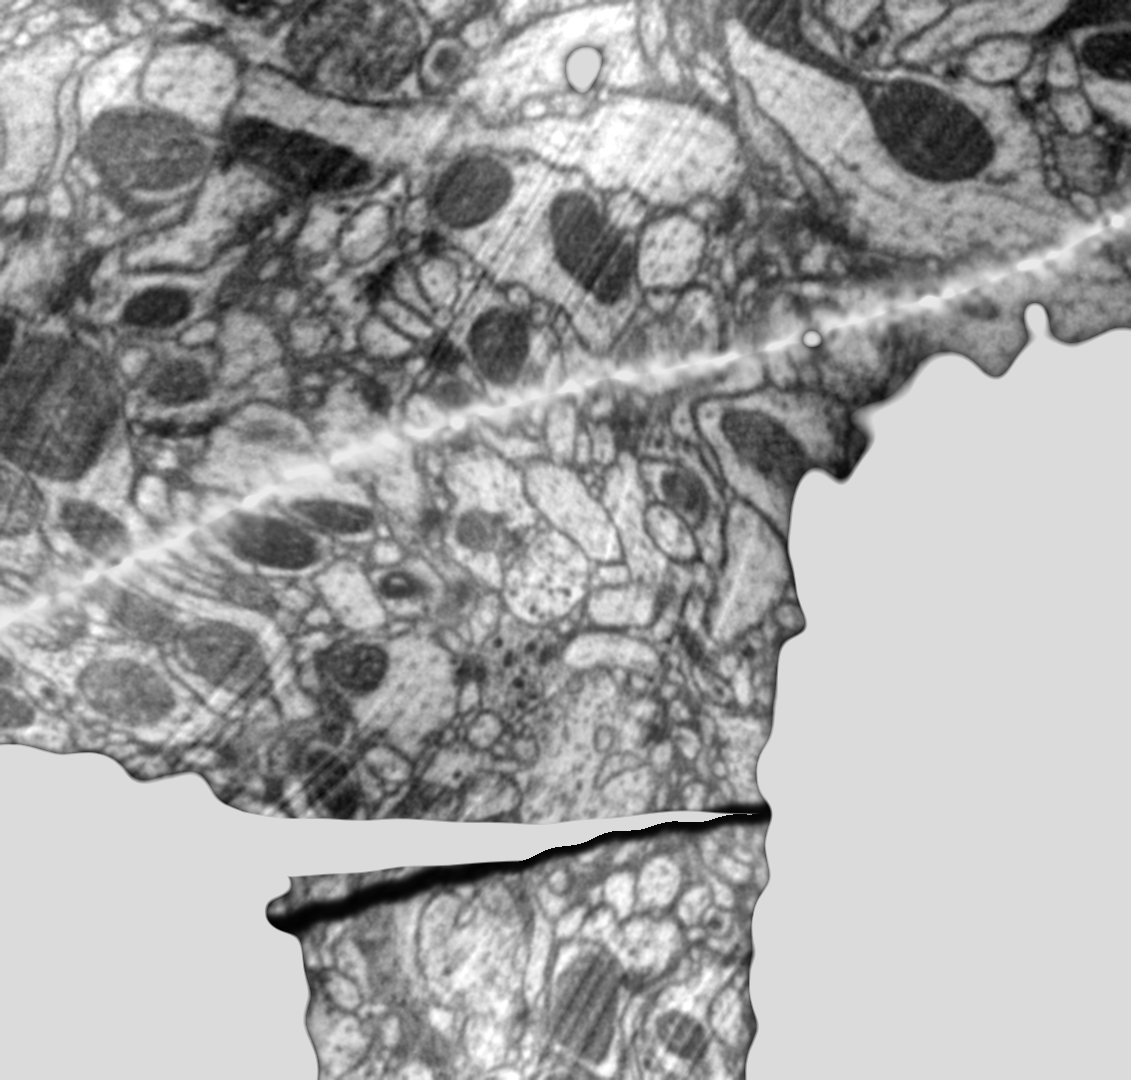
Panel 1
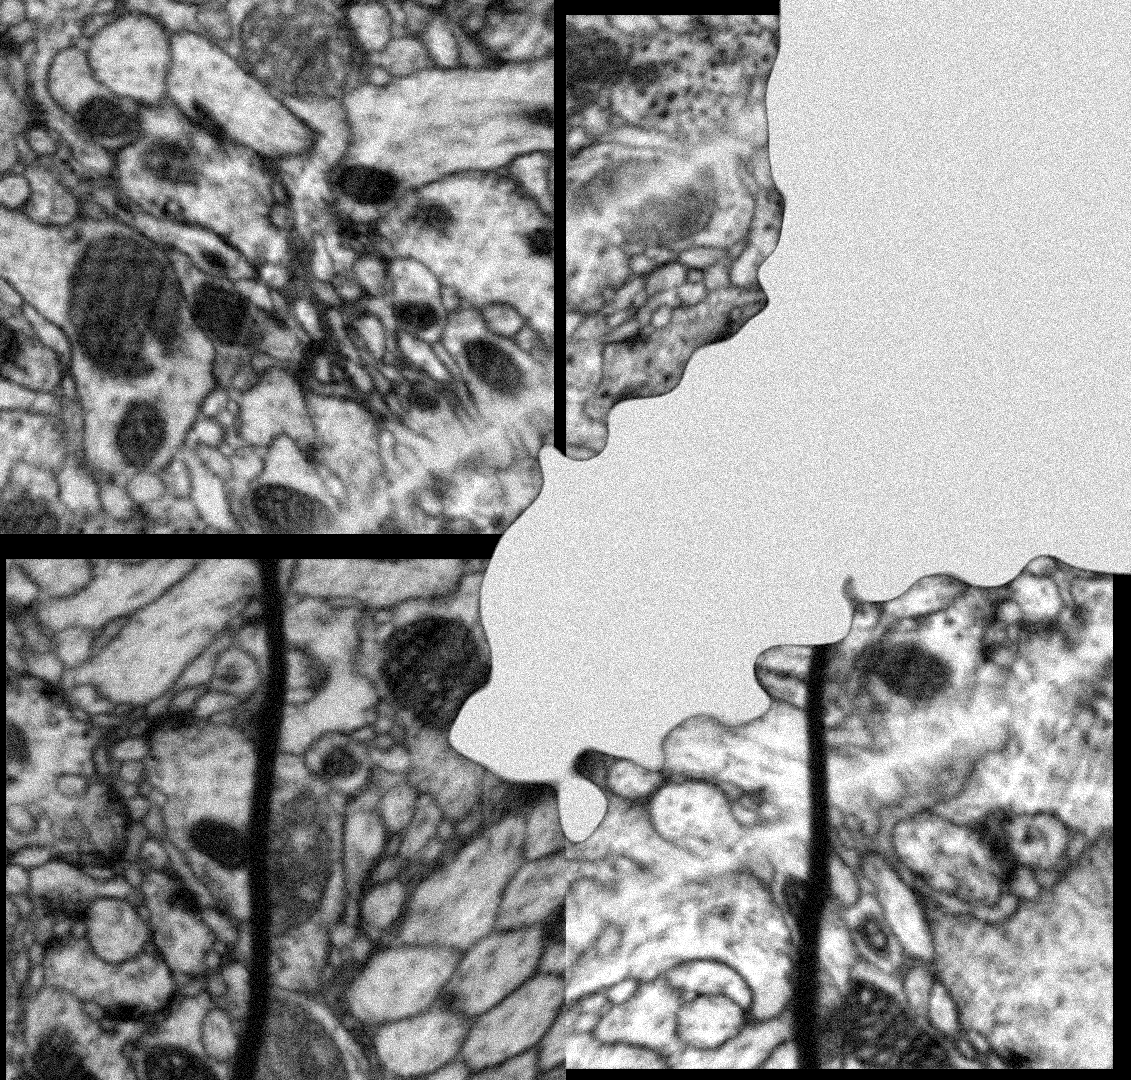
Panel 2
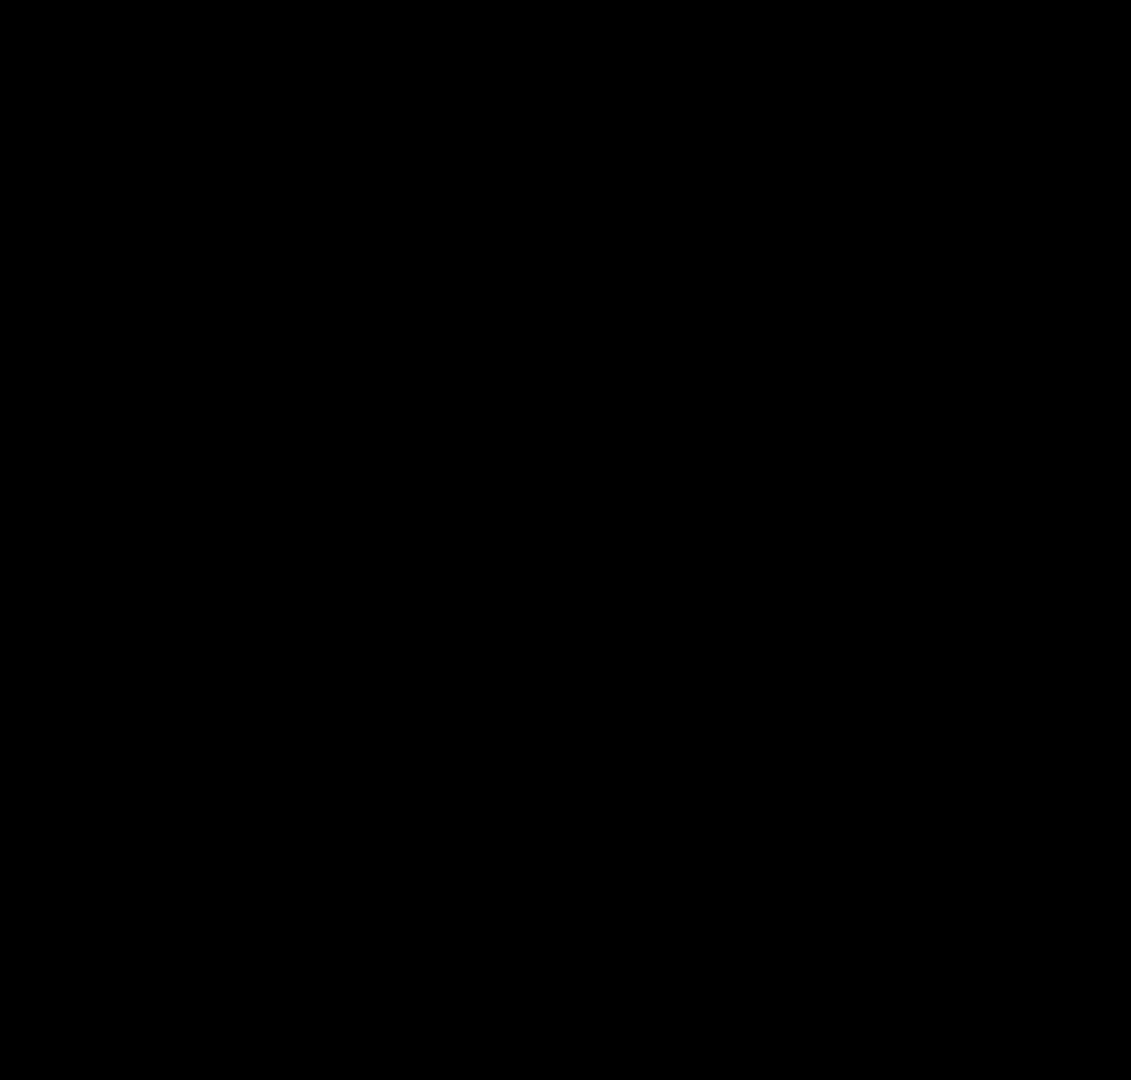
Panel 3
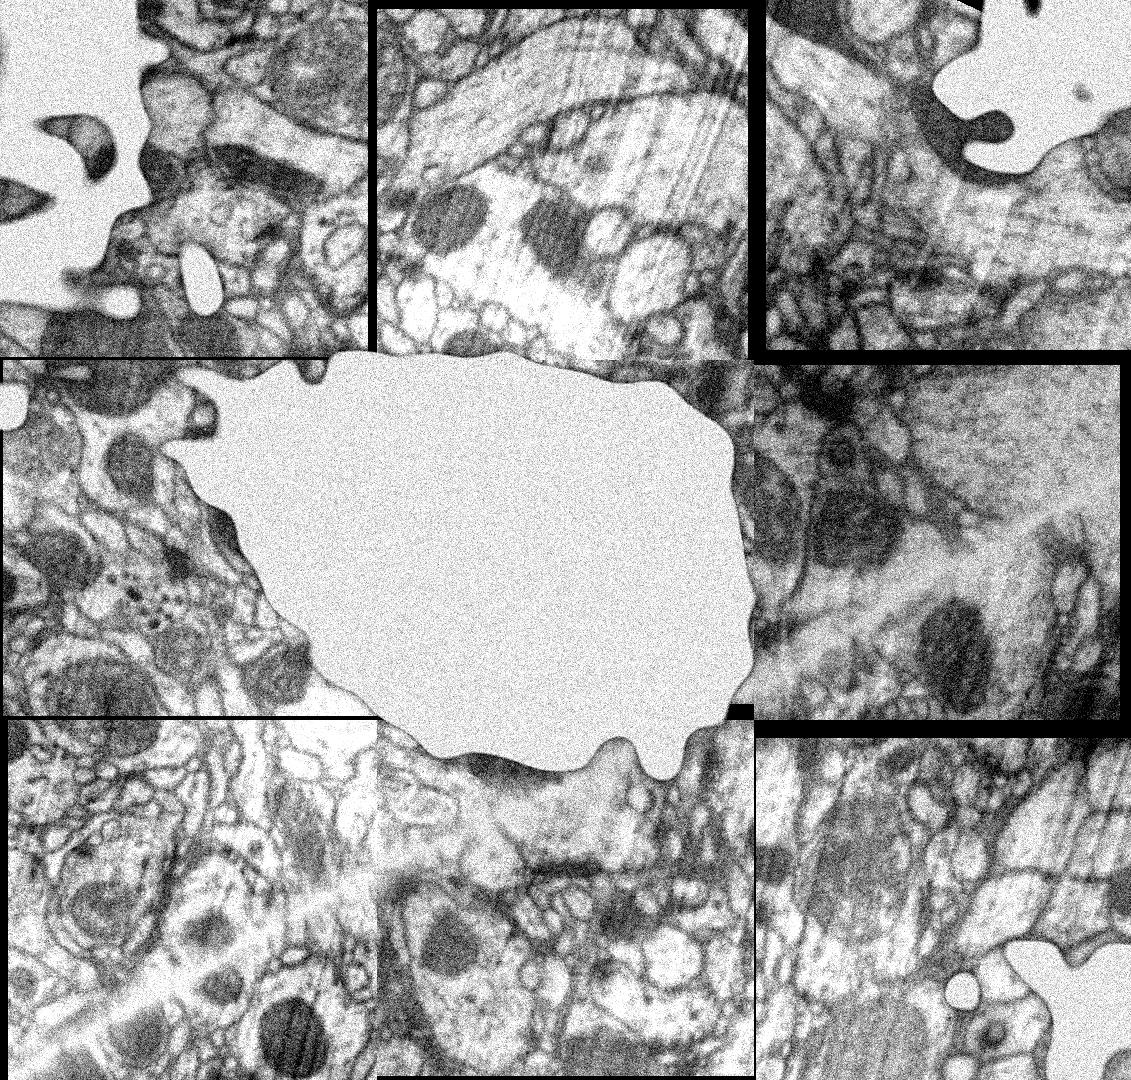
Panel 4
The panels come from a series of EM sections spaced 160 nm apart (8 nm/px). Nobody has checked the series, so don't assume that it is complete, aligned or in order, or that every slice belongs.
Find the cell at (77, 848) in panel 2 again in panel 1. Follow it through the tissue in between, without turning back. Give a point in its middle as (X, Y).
(558, 786)

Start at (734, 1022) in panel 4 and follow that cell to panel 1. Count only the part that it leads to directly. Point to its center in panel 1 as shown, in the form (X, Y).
(678, 1020)

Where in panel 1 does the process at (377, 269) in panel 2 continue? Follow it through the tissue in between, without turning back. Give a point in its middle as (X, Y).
(404, 284)

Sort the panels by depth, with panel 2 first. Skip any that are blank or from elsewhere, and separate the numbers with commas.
2, 4, 1

